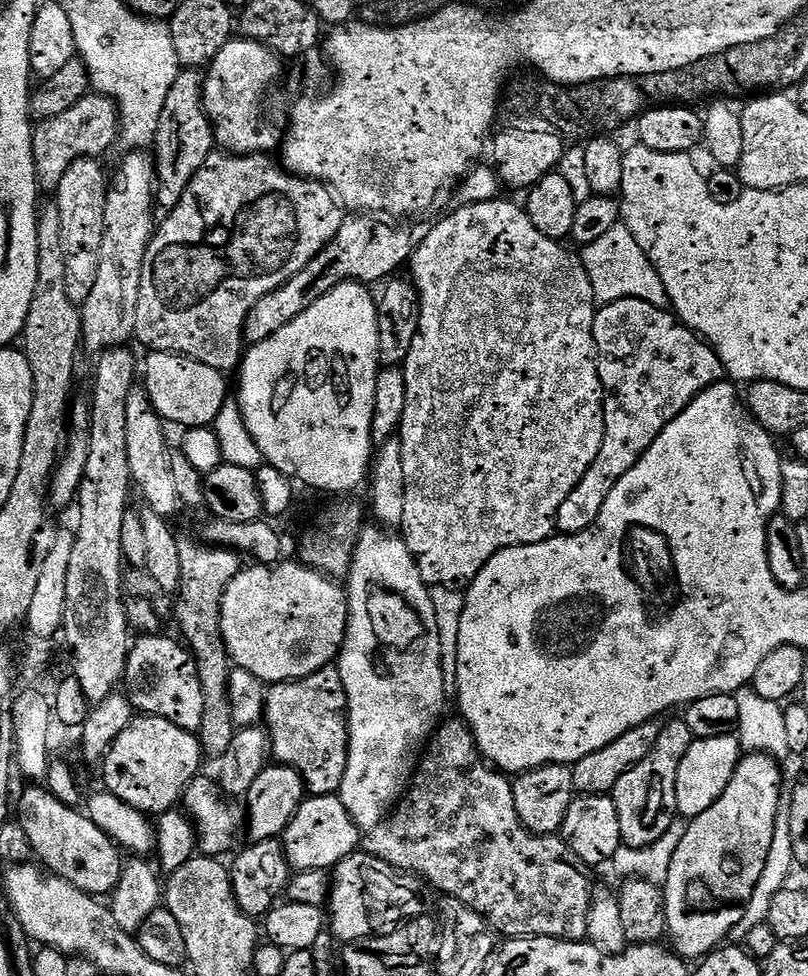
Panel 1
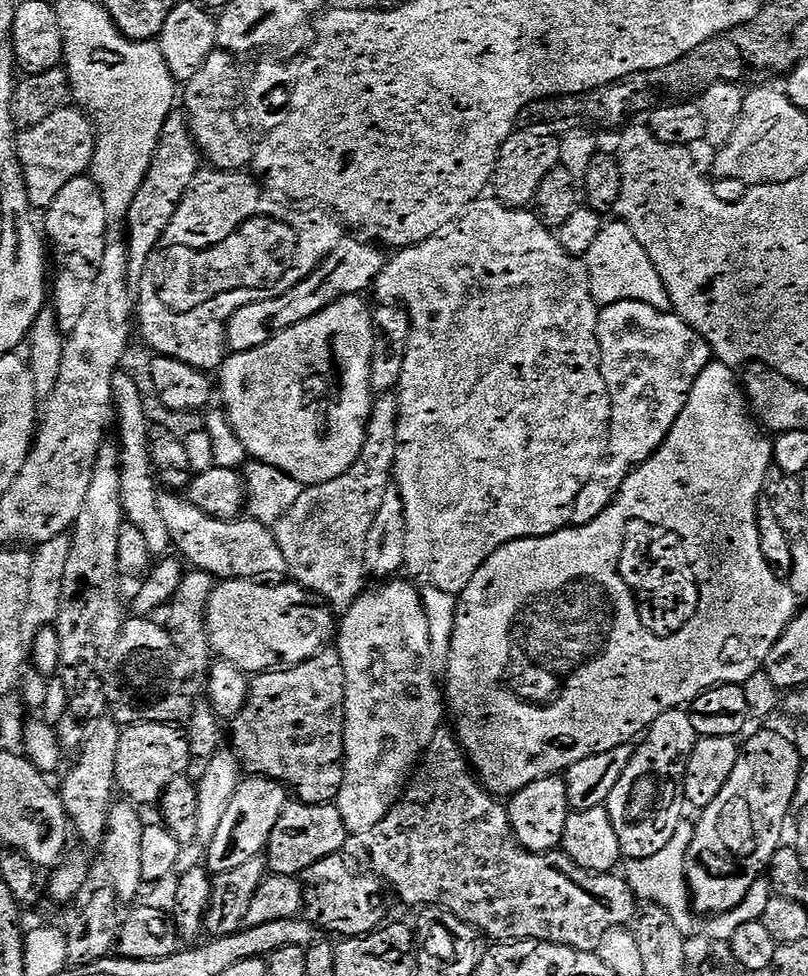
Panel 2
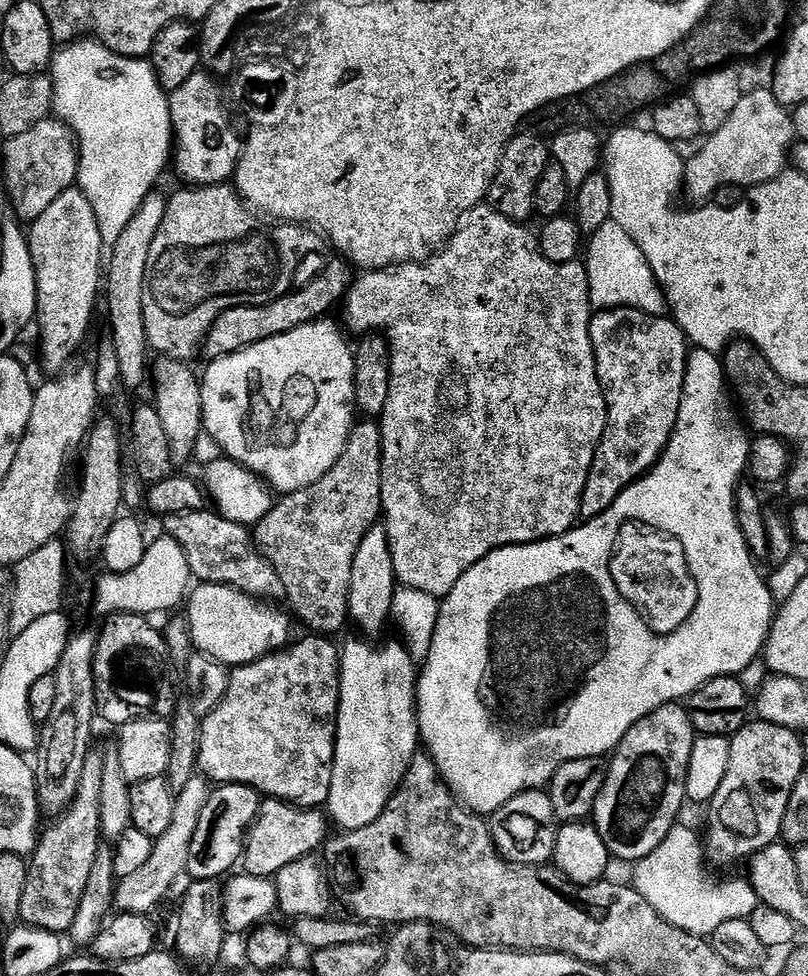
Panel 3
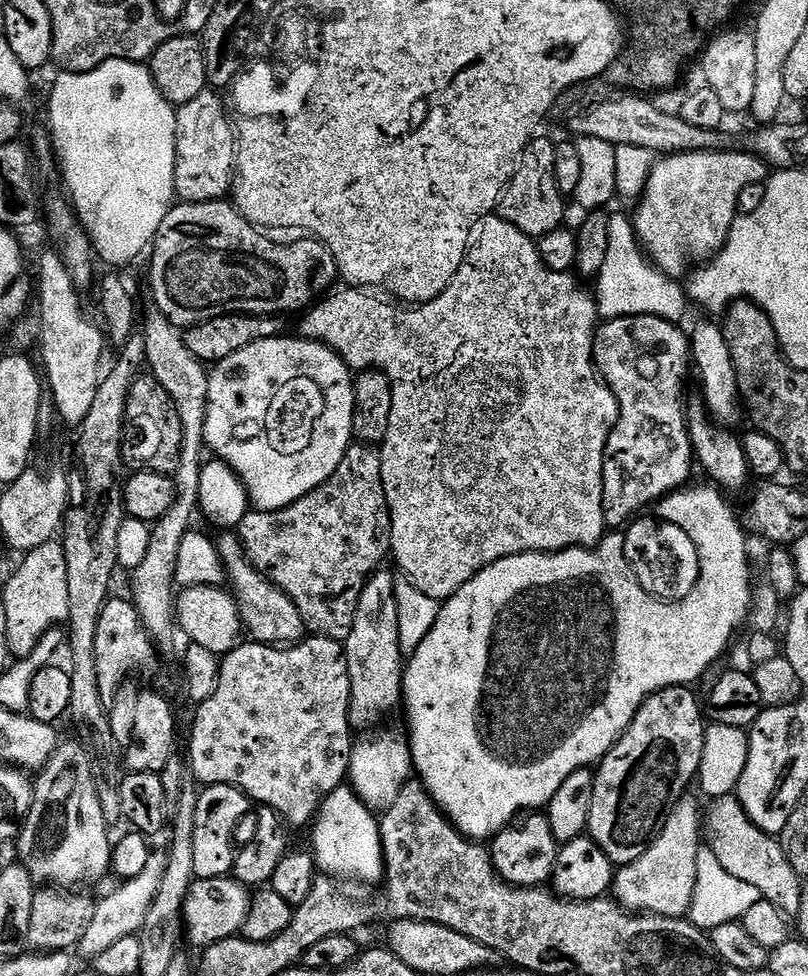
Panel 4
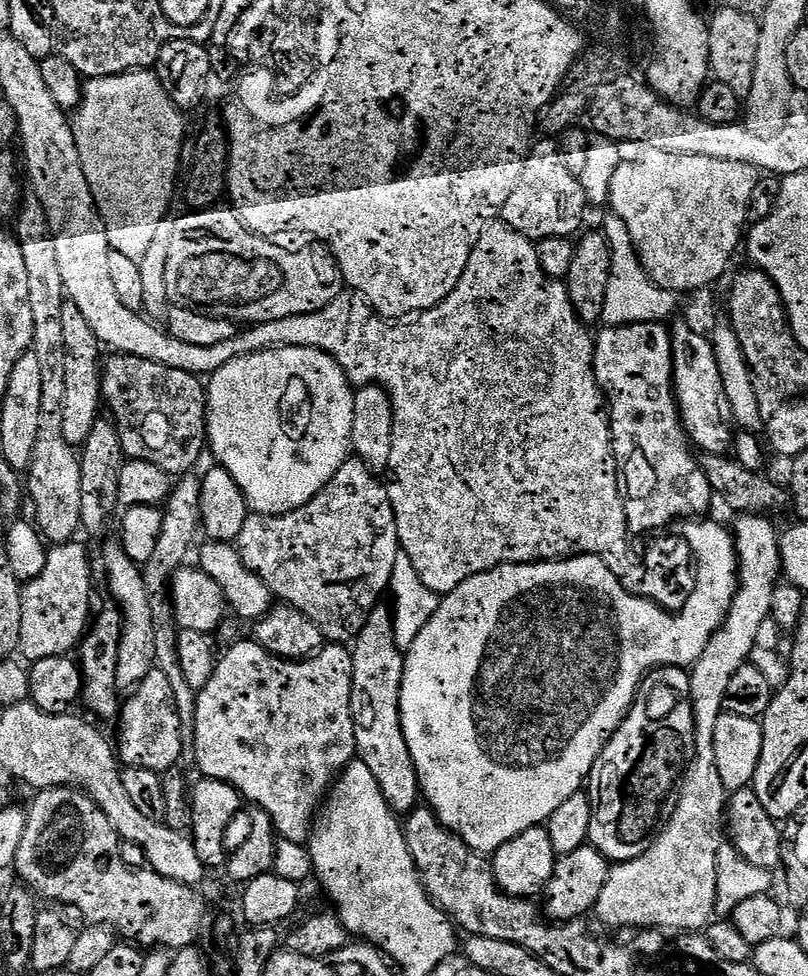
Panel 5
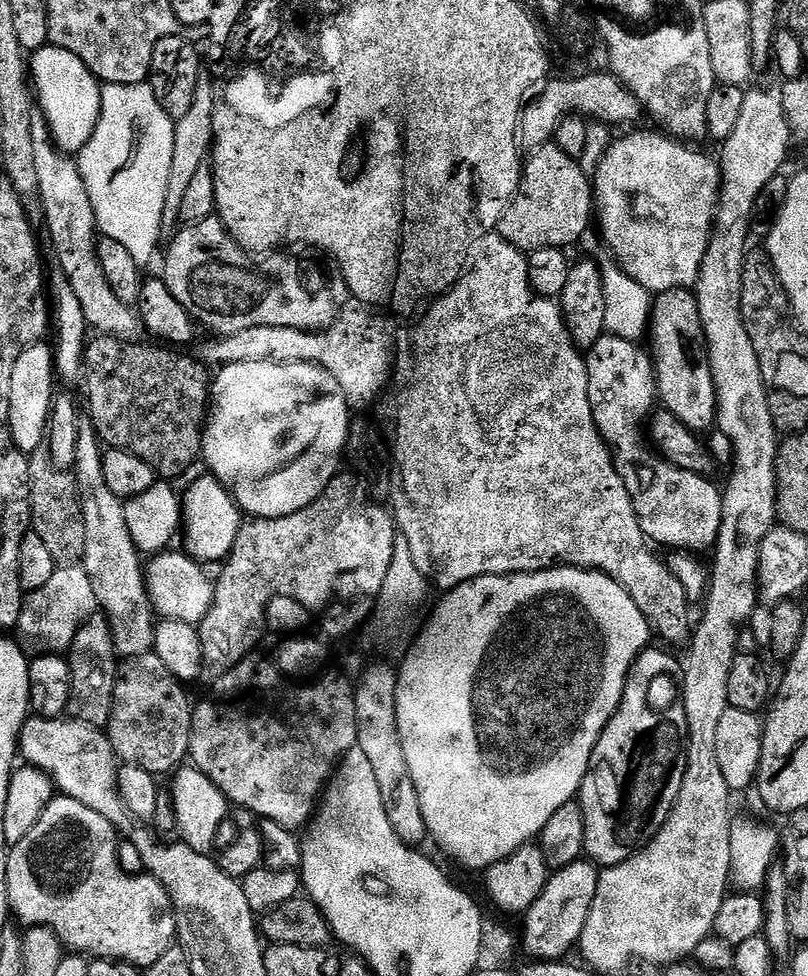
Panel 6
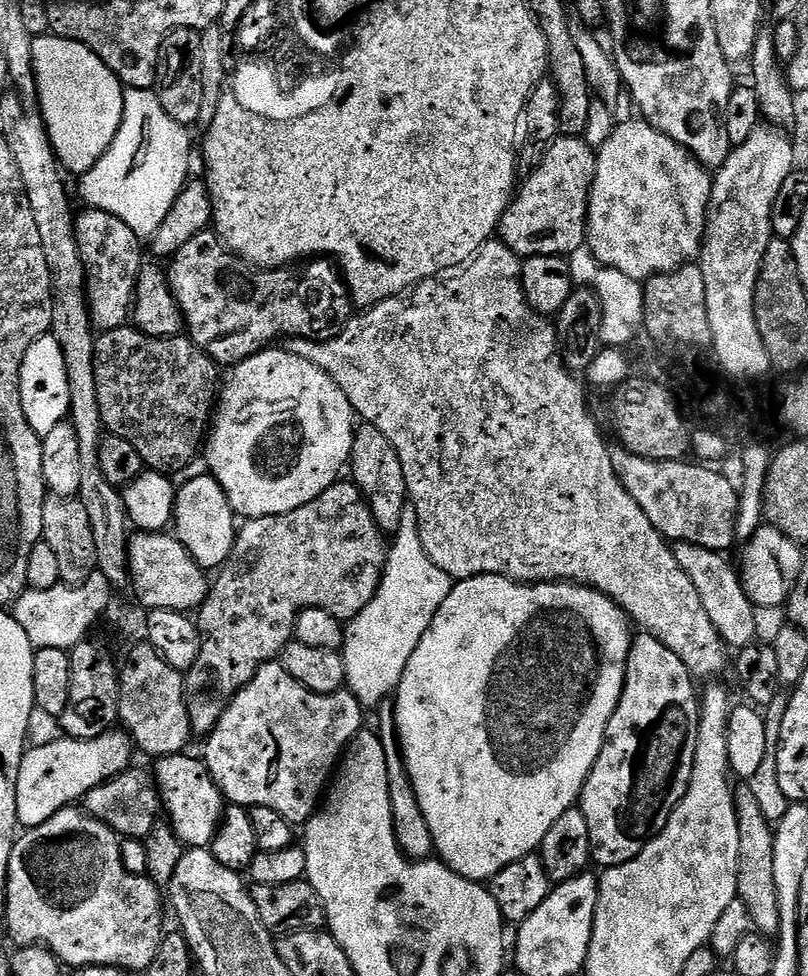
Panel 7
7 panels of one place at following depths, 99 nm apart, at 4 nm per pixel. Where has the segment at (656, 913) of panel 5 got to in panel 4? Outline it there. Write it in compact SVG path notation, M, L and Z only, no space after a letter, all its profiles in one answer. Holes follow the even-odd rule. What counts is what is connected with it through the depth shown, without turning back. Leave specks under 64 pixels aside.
M684 798L667 813L658 835L644 852L630 864L623 865L614 876L614 896L619 903L629 910L647 910L649 913L670 914L672 916L689 915L697 889L702 849L700 850L700 822L702 826L702 810L694 801Z

